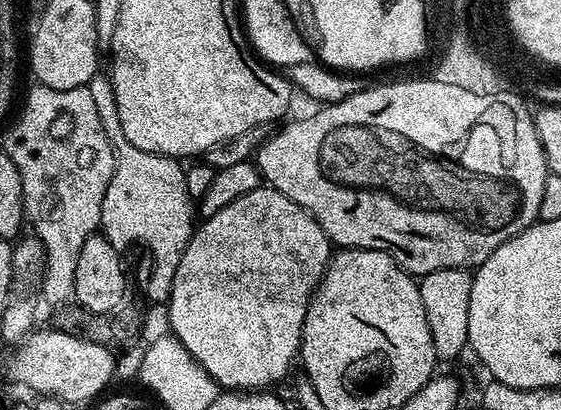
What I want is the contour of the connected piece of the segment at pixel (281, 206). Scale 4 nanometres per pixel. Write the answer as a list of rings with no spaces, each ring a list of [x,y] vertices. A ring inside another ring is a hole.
[[[260,187],[249,191],[249,195],[241,195],[241,199],[233,199],[233,203],[229,203],[229,207],[221,207],[221,211],[217,211],[217,215],[206,218],[202,222],[203,226],[196,228],[191,234],[189,243],[185,247],[185,251],[181,255],[181,263],[177,263],[177,271],[175,272],[175,278],[171,284],[171,295],[169,298],[169,304],[167,305],[168,315],[170,317],[170,332],[178,338],[178,340],[190,351],[192,356],[201,364],[203,368],[208,371],[208,374],[216,382],[219,387],[222,387],[227,391],[267,391],[275,385],[287,372],[291,369],[291,364],[296,364],[297,358],[301,353],[301,346],[303,344],[303,324],[305,323],[305,315],[307,314],[308,307],[311,306],[311,302],[315,296],[315,290],[319,287],[319,282],[323,280],[323,274],[327,272],[327,263],[331,260],[333,256],[333,245],[329,240],[327,232],[321,228],[320,225],[315,221],[315,218],[303,209],[300,205],[295,203],[293,199],[289,199],[284,193],[277,189],[272,189],[270,187]]]

